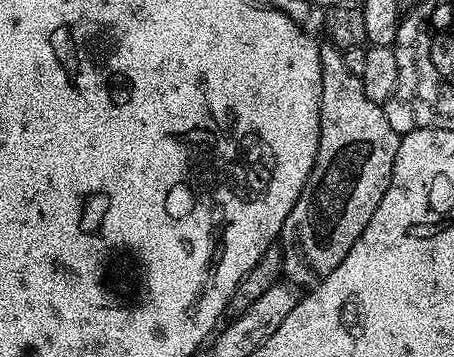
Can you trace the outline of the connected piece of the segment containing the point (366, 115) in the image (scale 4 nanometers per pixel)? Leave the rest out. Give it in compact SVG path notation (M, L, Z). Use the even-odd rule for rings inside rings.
M330 41L319 43L321 105L317 157L281 232L282 274L296 285L324 279L349 253L373 217L391 184L391 166L400 132L389 125L382 106L365 97L360 76L345 65L343 51Z

